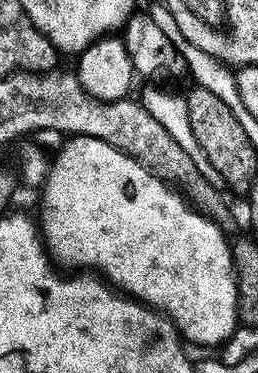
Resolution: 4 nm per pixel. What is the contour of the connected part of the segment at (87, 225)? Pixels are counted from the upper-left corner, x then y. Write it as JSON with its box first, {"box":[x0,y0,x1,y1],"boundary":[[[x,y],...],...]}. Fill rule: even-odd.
{"box":[38,135,238,345],"boundary":[[[73,135],[68,144],[55,157],[51,157],[48,174],[44,177],[42,191],[44,191],[44,209],[40,212],[38,228],[42,233],[42,243],[50,253],[53,261],[61,260],[72,268],[100,268],[99,275],[109,285],[115,286],[121,293],[127,294],[131,299],[163,312],[176,326],[176,331],[189,345],[192,344],[220,344],[228,342],[232,333],[238,327],[236,315],[236,271],[232,269],[232,250],[230,240],[225,229],[213,223],[212,220],[197,212],[191,207],[179,191],[173,190],[164,181],[159,180],[149,168],[144,168],[134,158],[130,158],[122,150],[110,146],[93,136]]]}

